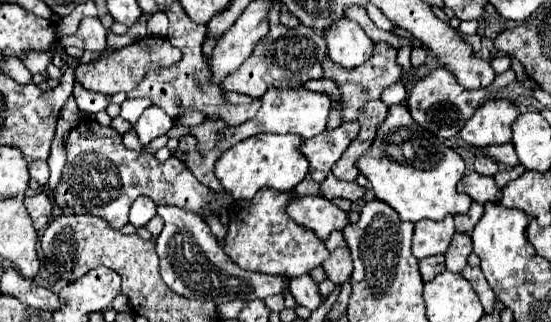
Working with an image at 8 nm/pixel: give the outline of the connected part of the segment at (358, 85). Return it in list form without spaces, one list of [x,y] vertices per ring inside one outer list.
[[[375,44],[371,58],[367,62],[363,62],[359,68],[343,68],[343,66],[331,62],[329,58],[325,58],[321,78],[337,82],[341,98],[339,100],[333,98],[333,96],[329,96],[329,98],[333,102],[333,108],[339,108],[343,112],[343,122],[357,120],[361,124],[359,136],[349,144],[349,148],[343,152],[343,156],[333,166],[333,174],[339,180],[353,182],[359,174],[357,168],[355,168],[357,156],[361,156],[361,152],[365,152],[365,148],[369,148],[369,144],[373,142],[377,124],[381,124],[381,120],[385,120],[385,116],[387,116],[387,106],[381,102],[381,92],[401,78],[401,66],[397,64],[397,48],[393,48],[389,44]]]

